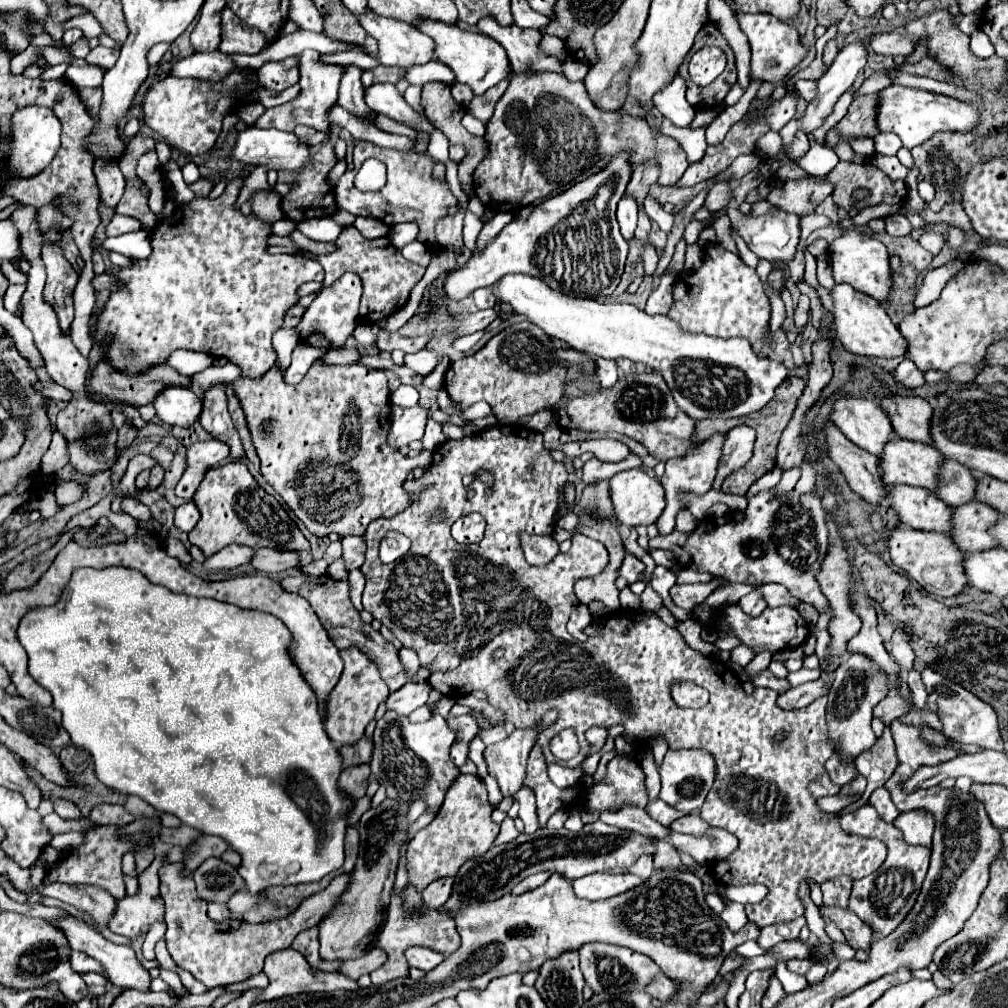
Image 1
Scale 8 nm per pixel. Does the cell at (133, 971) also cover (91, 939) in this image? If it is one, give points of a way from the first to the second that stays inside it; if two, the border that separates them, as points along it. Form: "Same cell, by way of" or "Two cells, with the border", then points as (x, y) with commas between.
Same cell, by way of (99, 953)

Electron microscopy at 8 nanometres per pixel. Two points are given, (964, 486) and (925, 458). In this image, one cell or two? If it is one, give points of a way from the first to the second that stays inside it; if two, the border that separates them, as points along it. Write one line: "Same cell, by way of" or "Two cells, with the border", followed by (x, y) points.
Two cells, with the border (933, 491), (937, 488), (937, 471), (939, 470), (939, 467), (941, 467), (943, 459)

